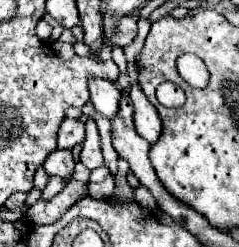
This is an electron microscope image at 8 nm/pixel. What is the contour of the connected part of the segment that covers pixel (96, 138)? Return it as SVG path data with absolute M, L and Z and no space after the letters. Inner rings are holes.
M87 120L85 128L87 128L87 136L85 136L85 144L83 144L83 150L81 150L81 154L79 154L79 160L81 160L89 170L93 170L99 168L99 166L103 166L100 135L93 120Z

